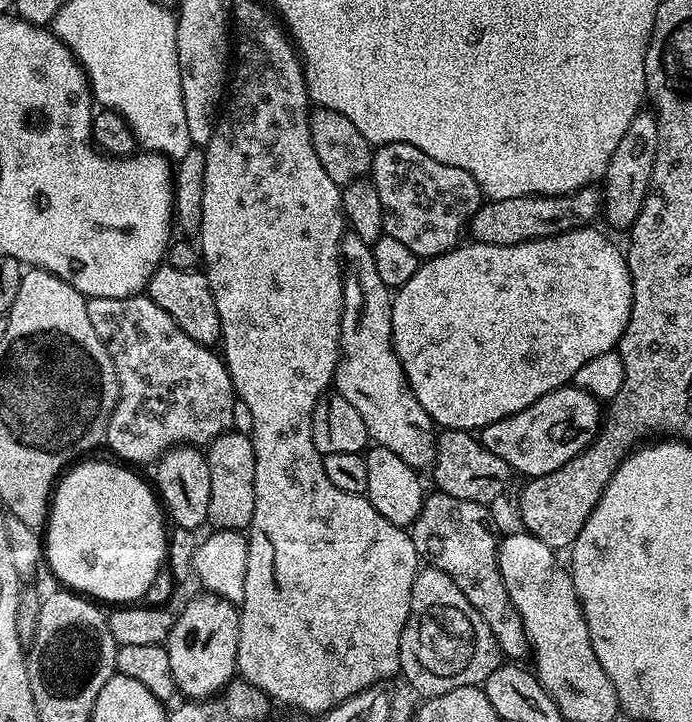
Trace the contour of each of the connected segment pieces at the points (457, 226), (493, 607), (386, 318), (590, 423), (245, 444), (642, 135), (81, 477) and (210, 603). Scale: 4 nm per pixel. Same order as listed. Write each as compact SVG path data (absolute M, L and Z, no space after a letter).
M381 144L373 151L370 179L382 198L384 231L421 258L440 256L457 247L482 203L478 182L458 166L446 166L422 154L418 146Z
M439 490L433 493L433 496L432 493L425 495L422 510L410 525L417 554L425 561L434 562L438 570L450 574L450 582L466 594L466 602L470 602L470 606L482 614L486 626L490 626L490 634L494 634L501 653L509 661L523 661L523 656L525 659L530 652L528 634L518 610L514 610L514 602L510 602L510 594L506 594L498 570L498 535L492 529L489 509L478 502L466 502L466 498L454 498Z
M348 234L340 244L340 258L344 273L344 309L340 319L340 360L336 363L334 377L335 391L340 393L354 410L358 410L362 422L366 422L369 441L373 445L391 450L398 454L402 462L417 470L431 469L436 462L436 442L438 426L422 410L422 402L410 390L406 374L402 370L402 362L392 345L392 297L393 293L382 282L378 270L374 266L372 246L362 242L362 238Z
M575 386L556 388L550 394L542 394L538 402L526 406L526 410L518 410L518 414L510 414L506 418L498 418L498 422L490 422L490 426L479 429L478 439L490 454L502 458L512 467L513 473L524 475L524 478L550 474L558 470L558 466L566 466L570 458L574 458L599 434L602 423L602 404L595 400L586 390Z
M229 430L207 445L210 466L210 506L207 523L213 529L247 529L254 518L254 446L247 431Z
M648 110L637 112L626 134L622 134L622 142L618 142L618 150L614 150L614 158L610 158L602 177L602 216L608 219L609 229L631 229L632 223L638 218L648 196L659 145L660 135L655 115Z
M85 459L69 467L55 485L50 500L50 515L46 521L46 564L52 567L53 574L64 583L61 585L85 597L97 601L113 600L116 606L143 601L150 582L154 581L154 576L166 564L168 536L166 528L164 532L165 513L149 481L147 484L142 477L135 476L131 467L111 459L92 459Z
M199 595L180 613L175 613L166 641L170 654L170 670L174 670L177 693L192 702L207 700L233 683L237 675L236 655L240 633L240 613L237 605L220 596Z

